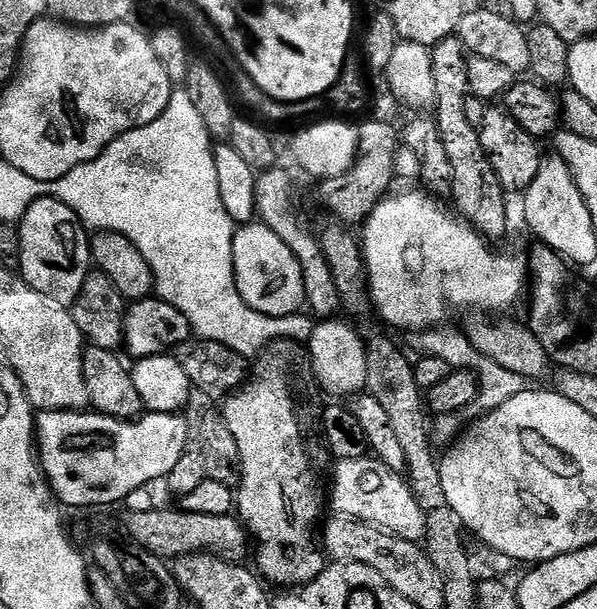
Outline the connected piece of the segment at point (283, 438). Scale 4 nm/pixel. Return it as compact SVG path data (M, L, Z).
M277 339L256 356L247 381L223 400L223 418L227 429L235 433L241 458L241 485L235 491L235 515L245 524L256 544L256 570L260 578L266 584L274 583L277 589L305 587L327 566L327 556L319 542L319 524L323 519L321 506L327 503L326 492L325 495L321 492L321 470L330 466L331 456L321 437L321 399L323 392L313 371L308 346L295 339Z

